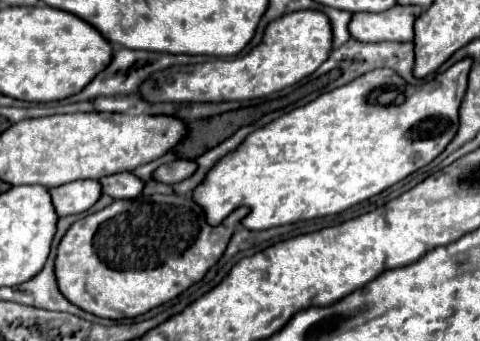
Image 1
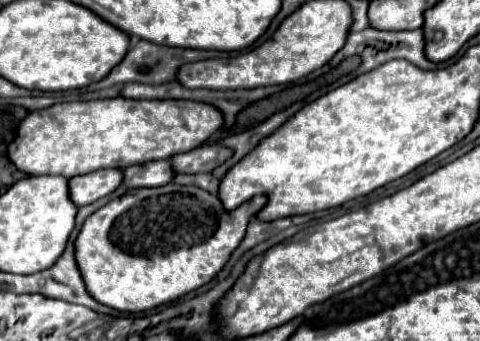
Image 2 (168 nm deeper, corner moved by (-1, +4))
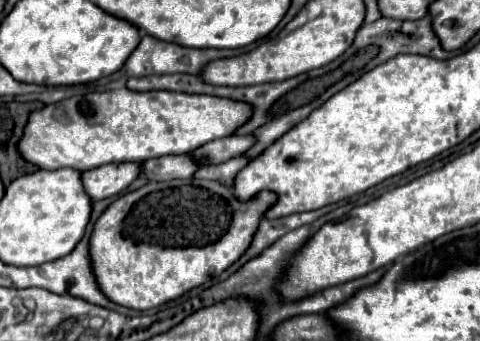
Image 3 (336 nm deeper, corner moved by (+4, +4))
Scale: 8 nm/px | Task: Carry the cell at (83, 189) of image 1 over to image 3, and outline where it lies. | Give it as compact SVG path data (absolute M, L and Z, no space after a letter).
M118 163L118 165L102 165L82 173L84 191L92 201L112 197L124 191L136 177L140 175L138 163Z

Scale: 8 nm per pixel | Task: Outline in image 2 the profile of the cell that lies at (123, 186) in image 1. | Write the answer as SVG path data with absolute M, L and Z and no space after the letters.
M149 161L143 165L133 165L125 169L125 185L129 189L135 187L159 187L171 183L175 177L173 167L169 167L169 161Z

